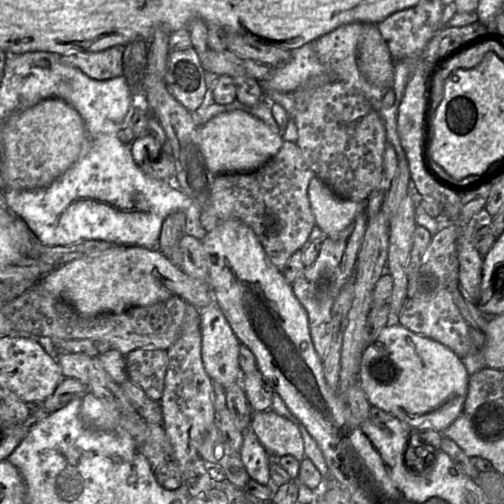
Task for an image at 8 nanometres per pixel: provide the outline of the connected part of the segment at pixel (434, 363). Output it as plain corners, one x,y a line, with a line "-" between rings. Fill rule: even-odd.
391,321
376,339
364,349
359,380
370,404
397,417
405,424
416,428
433,428
443,431
463,413
468,393
469,373
462,358
447,346
416,334
406,327

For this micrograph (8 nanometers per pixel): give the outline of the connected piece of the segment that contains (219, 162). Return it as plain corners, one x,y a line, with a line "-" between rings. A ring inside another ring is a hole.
243,110
217,114
198,130
203,159
214,174
247,173
264,165
281,148
282,133
273,132
263,121

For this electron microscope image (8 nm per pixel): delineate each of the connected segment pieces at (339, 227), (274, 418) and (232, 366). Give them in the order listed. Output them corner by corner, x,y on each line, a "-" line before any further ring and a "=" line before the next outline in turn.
317,176
309,183
308,198
316,226
329,238
338,237
365,210
365,202
339,197
=
272,410
253,413
250,423
252,430
255,432
261,444
266,450
276,458
284,455
292,455
299,462
305,458
304,441
298,426
290,420
278,415
=
216,302
199,309
202,334
202,361
211,380
225,389
241,382
240,342

